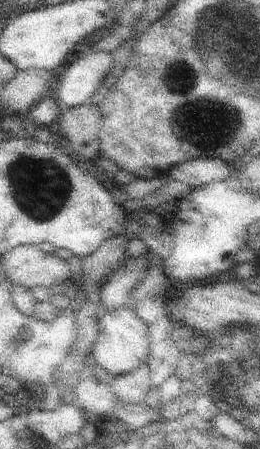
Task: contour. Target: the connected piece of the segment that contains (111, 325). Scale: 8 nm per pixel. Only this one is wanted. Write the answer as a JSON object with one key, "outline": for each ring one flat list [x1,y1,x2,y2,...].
{"outline":[[120,306,106,311,99,321,99,336,93,347,93,355,99,374,110,380,138,369,147,361,151,352,151,337,148,324,128,307]]}

